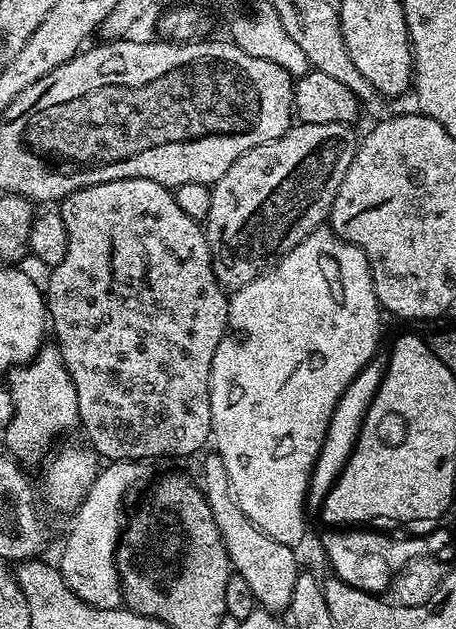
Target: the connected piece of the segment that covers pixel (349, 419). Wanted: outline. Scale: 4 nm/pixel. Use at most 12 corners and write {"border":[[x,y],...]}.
{"border":[[377,352],[339,398],[304,509],[319,512],[388,366]]}

